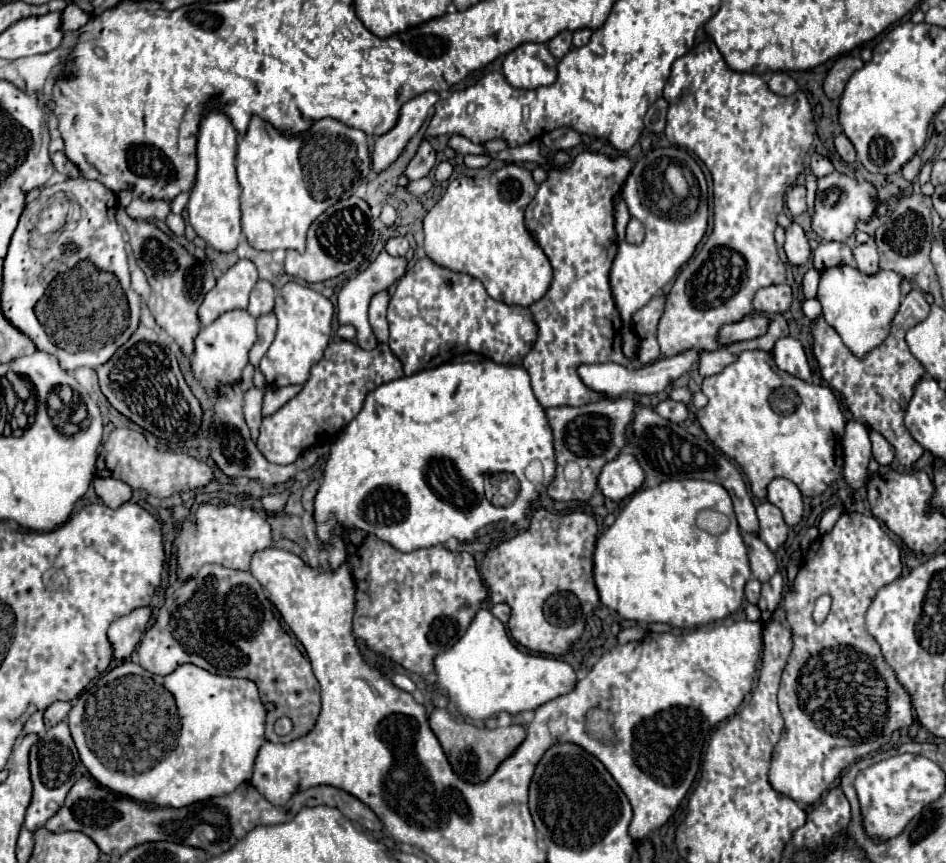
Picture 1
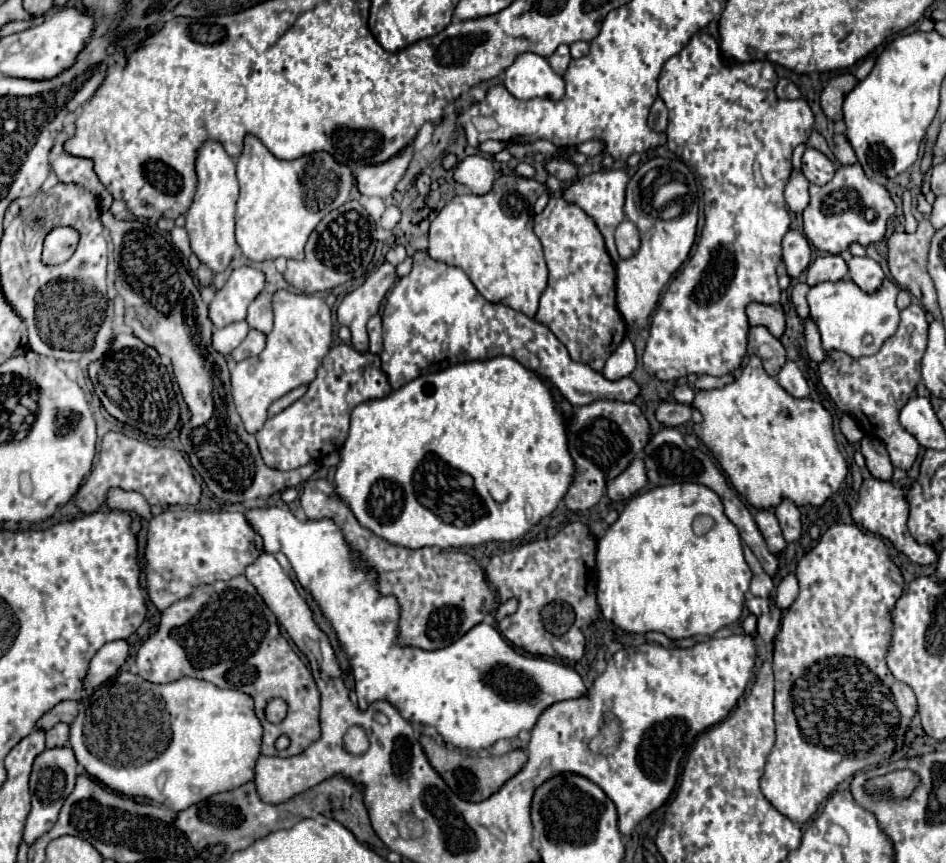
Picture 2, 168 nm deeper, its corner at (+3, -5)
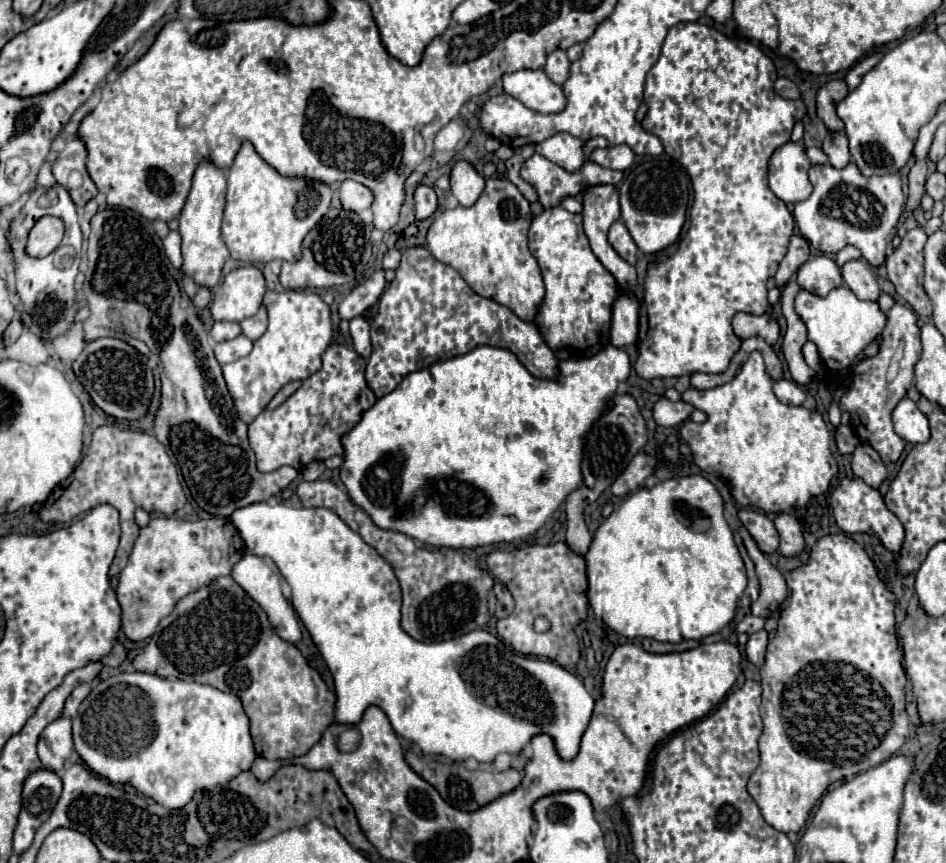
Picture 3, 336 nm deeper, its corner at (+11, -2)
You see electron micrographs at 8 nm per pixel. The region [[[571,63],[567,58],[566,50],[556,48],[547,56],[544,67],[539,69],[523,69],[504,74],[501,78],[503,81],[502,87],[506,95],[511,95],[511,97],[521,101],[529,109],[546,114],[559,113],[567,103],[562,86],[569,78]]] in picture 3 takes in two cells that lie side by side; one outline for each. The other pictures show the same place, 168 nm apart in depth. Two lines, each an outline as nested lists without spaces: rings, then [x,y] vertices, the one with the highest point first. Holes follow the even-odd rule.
[[[554,49],[549,56],[547,56],[544,69],[548,79],[553,83],[563,86],[563,83],[569,78],[569,71],[571,61],[567,58],[567,52],[564,49]]]
[[[523,69],[502,76],[506,95],[521,101],[523,105],[540,113],[559,113],[567,99],[562,86],[548,79],[544,69]]]

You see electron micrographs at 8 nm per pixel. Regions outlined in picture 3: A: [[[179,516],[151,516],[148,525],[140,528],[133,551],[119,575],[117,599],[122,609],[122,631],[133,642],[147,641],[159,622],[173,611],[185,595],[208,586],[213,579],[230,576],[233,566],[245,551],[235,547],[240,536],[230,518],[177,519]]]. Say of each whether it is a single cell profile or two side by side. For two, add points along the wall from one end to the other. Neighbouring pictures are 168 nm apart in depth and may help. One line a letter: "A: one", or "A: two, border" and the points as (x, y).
A: one

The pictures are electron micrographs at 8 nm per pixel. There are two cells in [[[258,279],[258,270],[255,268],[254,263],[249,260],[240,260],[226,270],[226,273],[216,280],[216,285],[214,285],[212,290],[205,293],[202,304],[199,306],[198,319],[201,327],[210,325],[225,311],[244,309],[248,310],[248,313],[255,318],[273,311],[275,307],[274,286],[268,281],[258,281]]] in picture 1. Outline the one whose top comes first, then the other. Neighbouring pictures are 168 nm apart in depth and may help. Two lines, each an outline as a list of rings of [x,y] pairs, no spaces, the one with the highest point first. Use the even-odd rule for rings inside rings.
[[[240,260],[226,270],[226,273],[216,280],[212,290],[205,293],[199,306],[198,319],[201,327],[210,325],[225,311],[247,310],[250,292],[258,279],[258,270],[249,260]]]
[[[268,281],[256,282],[249,295],[248,313],[258,318],[273,311],[274,307],[274,286]]]

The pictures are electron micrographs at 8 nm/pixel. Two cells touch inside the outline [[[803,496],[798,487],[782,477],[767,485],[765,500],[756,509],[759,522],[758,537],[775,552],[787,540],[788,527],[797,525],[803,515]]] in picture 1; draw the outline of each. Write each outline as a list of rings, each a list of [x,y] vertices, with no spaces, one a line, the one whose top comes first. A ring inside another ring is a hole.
[[[782,477],[772,479],[767,485],[765,500],[780,509],[788,526],[797,525],[803,517],[803,496],[798,487],[788,479]]]
[[[768,500],[761,501],[755,509],[759,522],[758,537],[772,552],[782,548],[787,540],[789,526],[784,522],[780,509]]]

